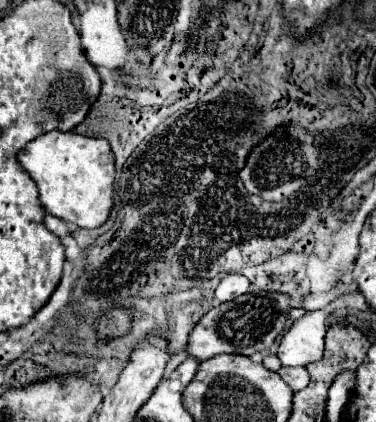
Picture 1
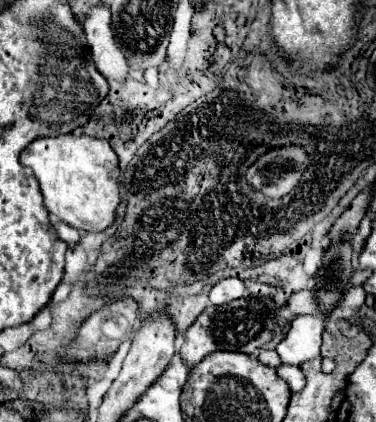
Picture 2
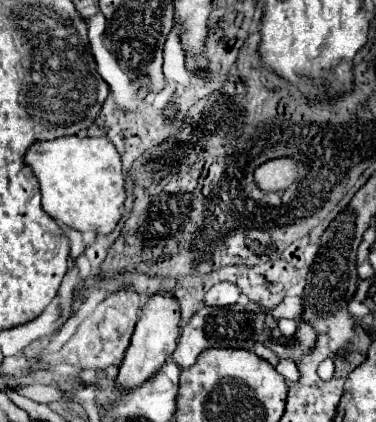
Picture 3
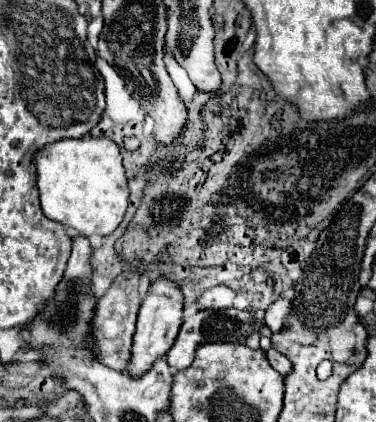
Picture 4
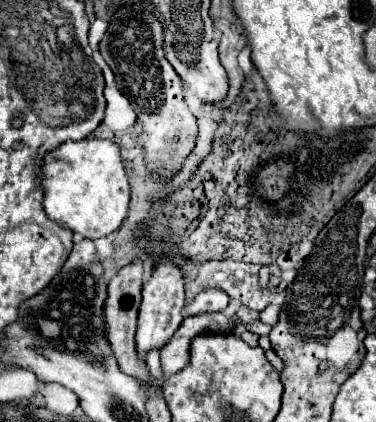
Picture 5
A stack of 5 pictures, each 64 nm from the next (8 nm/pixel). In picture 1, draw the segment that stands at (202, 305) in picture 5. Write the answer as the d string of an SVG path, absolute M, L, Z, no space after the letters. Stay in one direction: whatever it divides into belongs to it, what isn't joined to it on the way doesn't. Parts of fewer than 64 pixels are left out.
M228 274L222 278L222 282L218 284L218 288L214 290L214 300L218 302L228 302L228 300L234 300L242 294L246 294L250 288L250 282L246 276L240 276L240 274Z

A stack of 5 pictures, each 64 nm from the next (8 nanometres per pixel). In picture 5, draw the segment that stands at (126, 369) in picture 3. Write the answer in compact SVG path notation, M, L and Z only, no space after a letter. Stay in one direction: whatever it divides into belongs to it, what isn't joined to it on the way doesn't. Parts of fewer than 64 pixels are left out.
M158 260L152 276L144 282L142 288L142 304L138 312L138 332L136 332L136 350L138 356L144 358L148 350L160 350L176 332L182 322L182 308L184 308L184 278L182 270L170 260Z

